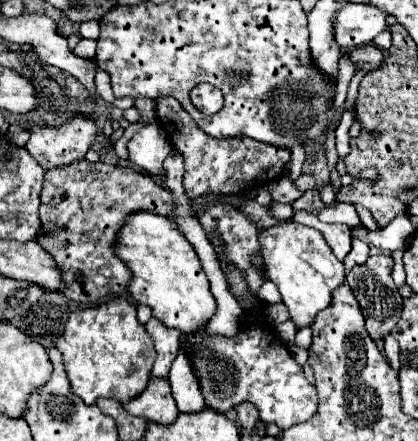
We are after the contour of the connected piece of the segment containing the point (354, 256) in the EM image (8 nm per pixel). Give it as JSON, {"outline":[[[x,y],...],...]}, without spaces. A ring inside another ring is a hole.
{"outline":[[[355,238],[355,240],[353,240],[353,248],[351,248],[351,252],[347,254],[347,260],[343,260],[345,270],[349,270],[349,268],[353,268],[353,266],[357,266],[357,264],[365,264],[367,258],[369,258],[369,246],[367,246],[367,242]]]}

